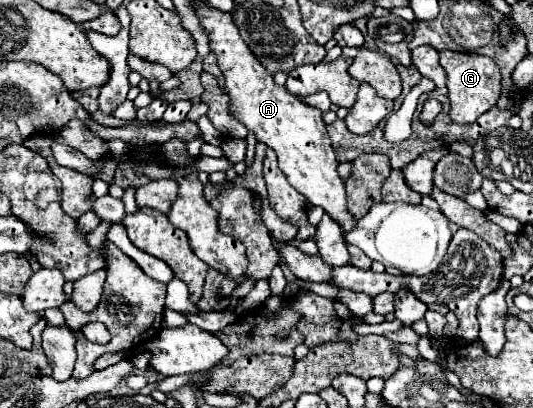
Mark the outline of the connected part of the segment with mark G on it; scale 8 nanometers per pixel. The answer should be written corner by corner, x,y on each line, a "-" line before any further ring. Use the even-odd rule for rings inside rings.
441,52
439,54
439,64
443,66
447,74
447,90
449,90
449,102
451,110
449,116
457,124
469,124
475,122
483,112
491,110
501,94
501,72
499,66
487,58
487,56
477,56
477,54
463,54
463,52

